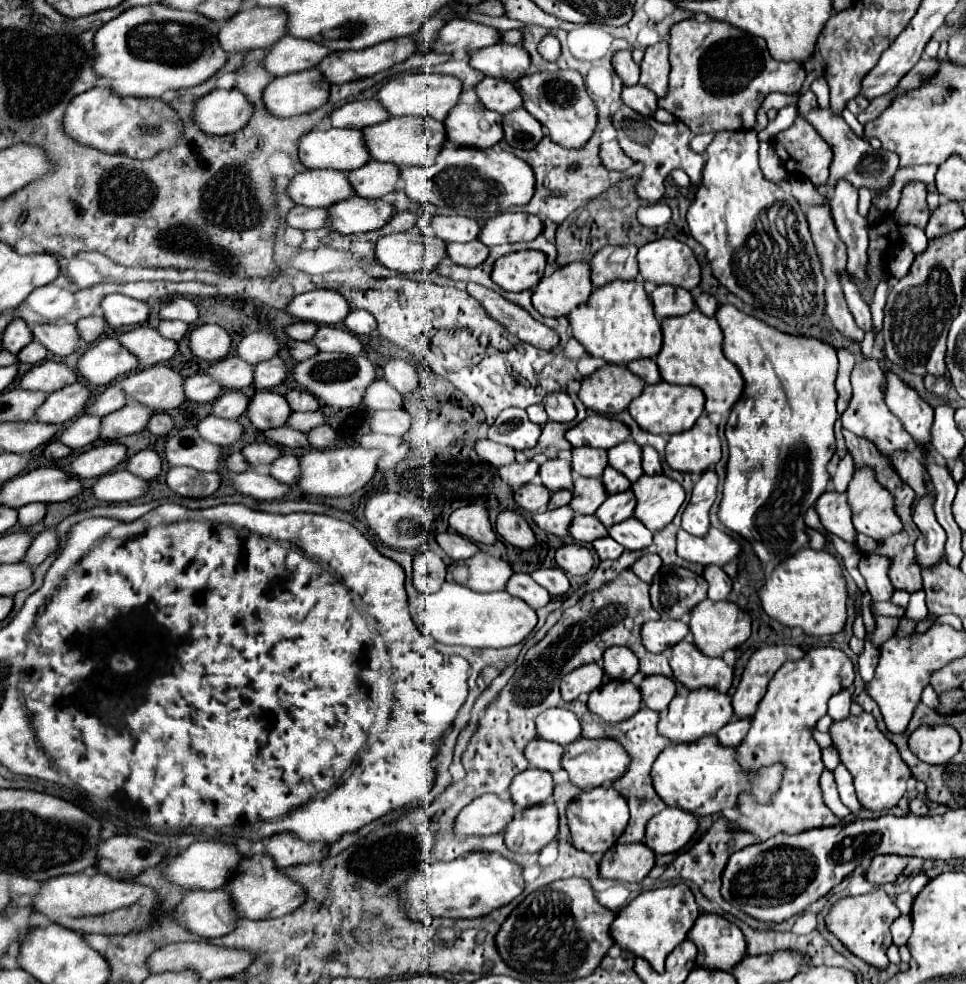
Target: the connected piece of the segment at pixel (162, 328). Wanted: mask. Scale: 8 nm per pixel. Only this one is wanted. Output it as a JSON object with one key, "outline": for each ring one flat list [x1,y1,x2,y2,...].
{"outline":[[162,320,158,326,158,332,162,336,168,336,170,340,180,342,184,338,184,334,188,332,188,324,180,322,180,320]]}

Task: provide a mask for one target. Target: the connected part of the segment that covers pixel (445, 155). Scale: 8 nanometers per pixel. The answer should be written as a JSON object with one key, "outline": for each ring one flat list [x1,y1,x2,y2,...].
{"outline":[[446,144,432,166,408,166,400,170,402,186,408,198,434,204,440,208,450,208,458,214,480,212,480,214,500,214,514,206,524,206,532,200,536,192,536,176,532,166,520,160,508,150,476,150]]}

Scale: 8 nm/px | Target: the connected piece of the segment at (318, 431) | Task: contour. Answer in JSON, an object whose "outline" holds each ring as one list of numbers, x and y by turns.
{"outline":[[324,424,320,428,314,428,312,432,308,432,308,440,312,448,318,450,326,450,326,448,334,448,336,446,336,430,330,424]]}

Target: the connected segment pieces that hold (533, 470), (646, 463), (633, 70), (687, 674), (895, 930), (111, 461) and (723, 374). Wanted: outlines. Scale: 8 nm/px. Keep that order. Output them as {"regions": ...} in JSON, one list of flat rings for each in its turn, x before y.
{"regions":[[[514,462,514,464,508,464,508,466,500,468,500,478,506,484,510,484,512,488,518,488,518,486,528,484,530,480,534,480,536,474,538,474,538,468,540,466,536,462,524,462,524,464]],[[652,446,642,448,642,468,646,474,662,474,662,462]],[[630,50,616,52,614,58,612,58,612,66,614,66,616,74,622,78,622,82,624,82,626,86,638,84,638,78,640,78,640,66,632,60,632,52,630,52]],[[682,640,672,648,670,666,674,670,674,678,688,690,708,686,726,692,732,686,734,668,730,668,722,658,708,658,700,654,700,650,688,640]],[[898,916,892,922,890,932,892,932,892,938,894,938,894,944,896,946,906,944,908,938,910,938,910,932,912,932,912,920,910,920,910,916]],[[104,444,94,446,72,460,72,474,78,478,96,478,112,472,118,464,126,460,124,444]],[[692,310,684,316,664,318,662,320,664,344,660,354,656,356,656,364,660,368,662,380,670,384,692,384,698,386,706,394,706,412,728,414,736,400,740,400,744,390,744,378,740,378,740,370,724,356,724,334,716,318,704,316,700,310]]]}

